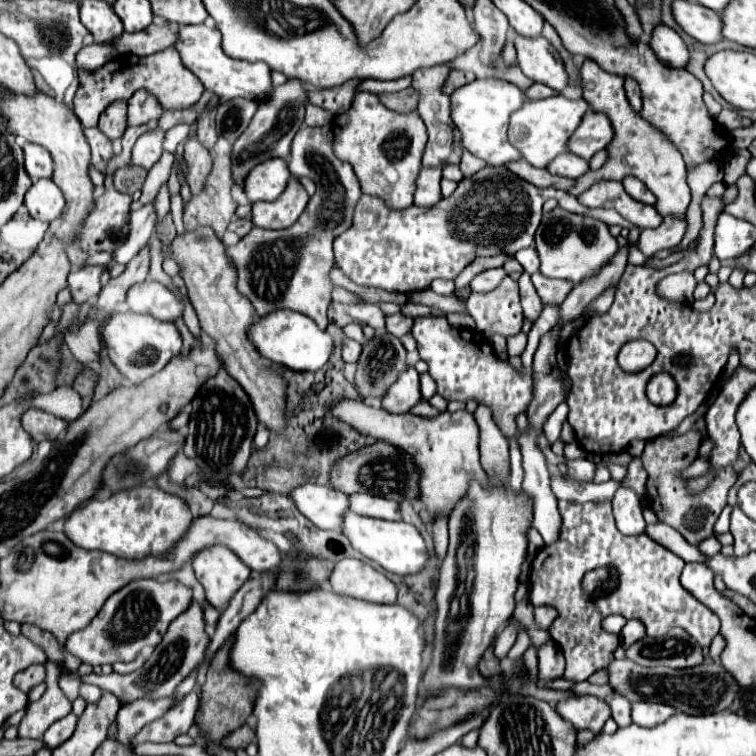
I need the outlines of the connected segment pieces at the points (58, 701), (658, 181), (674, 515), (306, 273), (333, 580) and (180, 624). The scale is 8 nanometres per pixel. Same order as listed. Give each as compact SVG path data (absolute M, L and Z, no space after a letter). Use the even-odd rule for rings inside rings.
M46 673L46 685L46 693L26 707L26 715L18 725L18 737L40 739L54 721L66 717L72 711L72 701L68 701L58 687L58 677Z
M586 59L582 65L582 91L584 91L584 99L588 101L592 111L604 113L610 119L614 137L606 147L608 159L606 159L604 167L598 169L596 173L584 173L584 177L578 177L576 185L572 185L572 189L568 189L568 193L578 197L594 181L600 181L600 179L622 181L626 175L634 175L658 197L656 209L662 217L666 217L666 215L684 217L688 203L690 203L690 189L686 183L684 159L680 157L678 149L672 149L672 141L668 141L668 137L664 137L664 133L656 133L656 129L652 129L652 125L648 125L648 121L644 121L640 117L640 113L636 113L632 109L632 105L626 99L626 93L624 93L624 79L620 75L606 73L598 63Z
M688 431L682 437L676 439L664 439L664 437L656 437L650 439L646 443L646 449L642 453L642 465L648 473L648 481L646 481L646 493L648 493L648 501L650 501L650 509L654 511L654 515L662 521L668 523L670 527L674 527L676 531L680 531L684 535L684 539L692 545L698 545L700 541L704 541L706 537L712 535L712 527L718 521L720 511L726 507L726 499L728 499L728 491L730 487L736 483L738 473L732 467L724 467L722 471L716 473L716 477L712 479L712 485L708 485L704 491L700 493L688 493L688 479L682 479L680 473L690 467L694 463L694 459L698 457L698 447L700 447L700 433L696 431Z
M302 127L294 137L288 163L292 175L310 177L316 183L316 193L310 197L302 217L288 229L254 227L236 245L226 247L226 255L238 271L238 291L250 299L260 317L288 307L312 317L320 329L330 323L326 311L332 301L332 281L328 281L334 265L332 243L352 225L356 201L362 197L352 167L334 155L332 145L330 127Z
M344 559L336 563L328 585L338 595L364 599L372 603L396 603L396 585L380 571L358 559Z
M192 601L192 605L188 607L188 611L184 611L180 617L176 617L176 621L172 621L172 625L168 627L168 633L164 635L162 643L156 645L152 657L136 671L120 675L120 673L110 673L110 675L96 675L90 673L86 677L82 677L84 683L92 683L98 685L100 689L110 691L112 695L116 695L120 699L120 703L128 703L128 701L138 701L140 697L170 697L174 693L174 689L178 687L178 683L190 675L192 669L196 669L202 659L204 659L204 651L208 647L208 635L204 631L204 617L202 617L202 605L198 601Z

